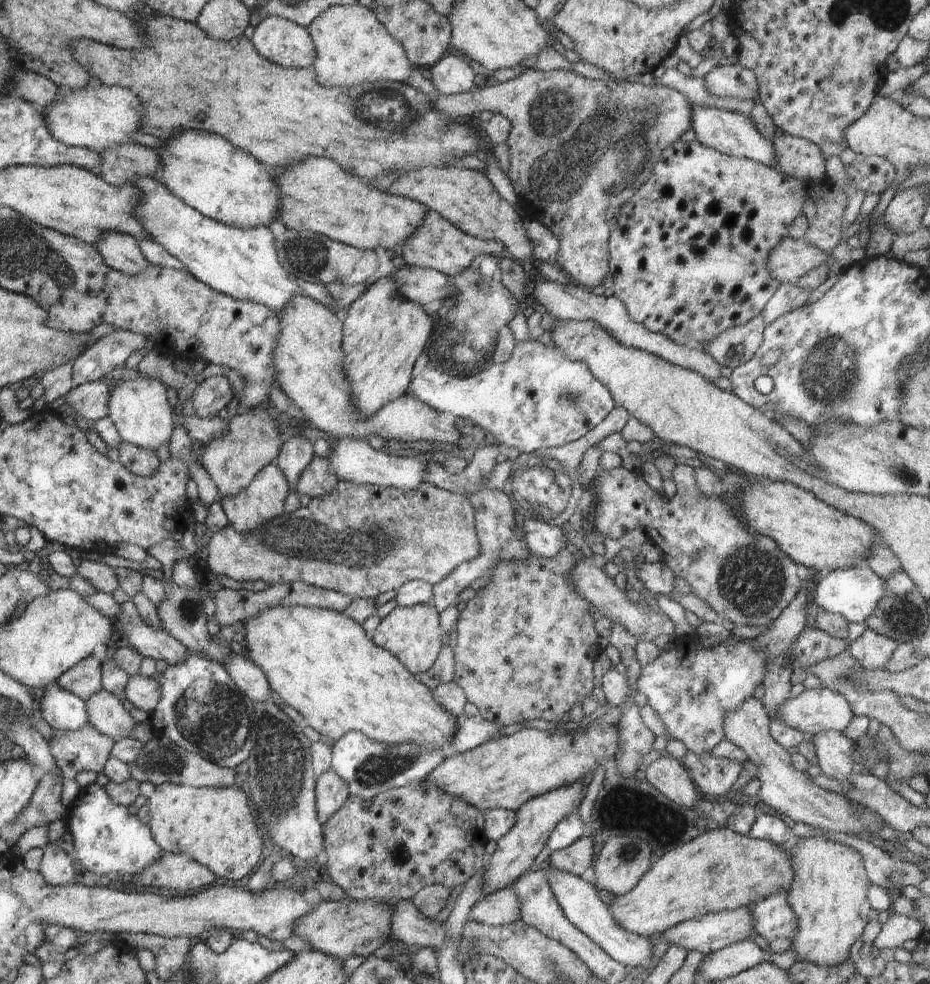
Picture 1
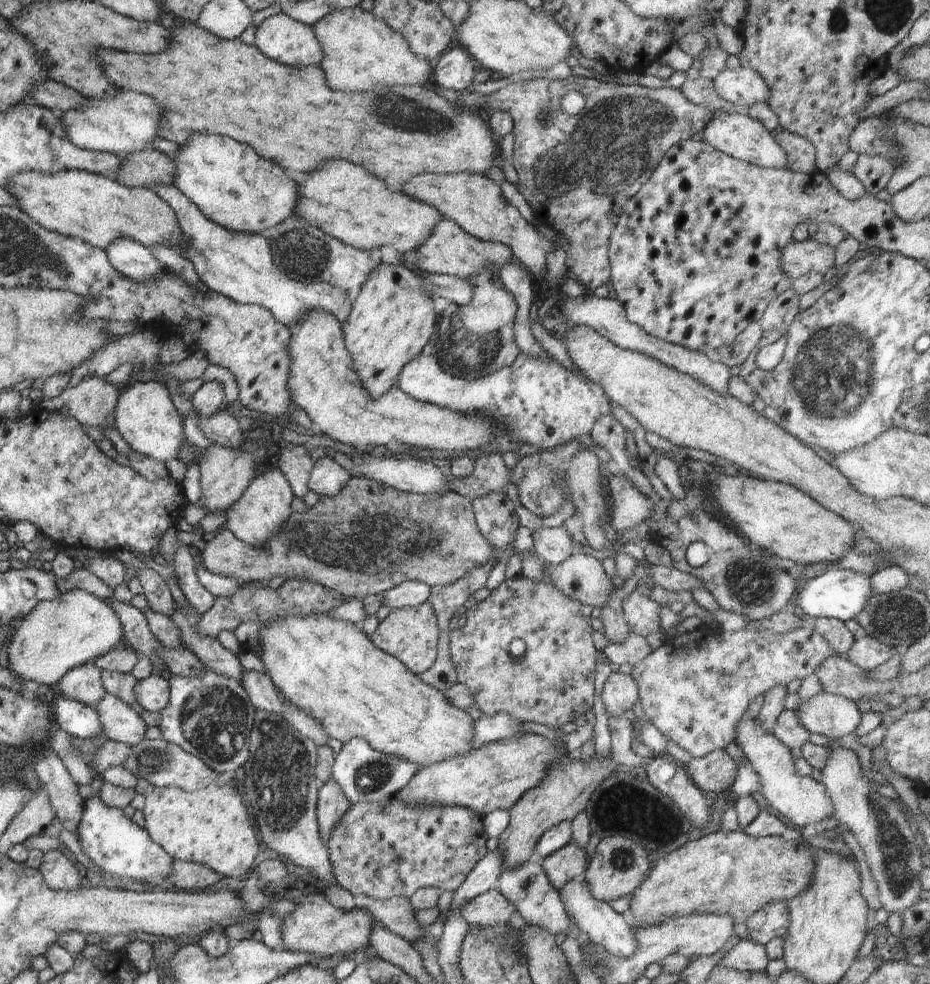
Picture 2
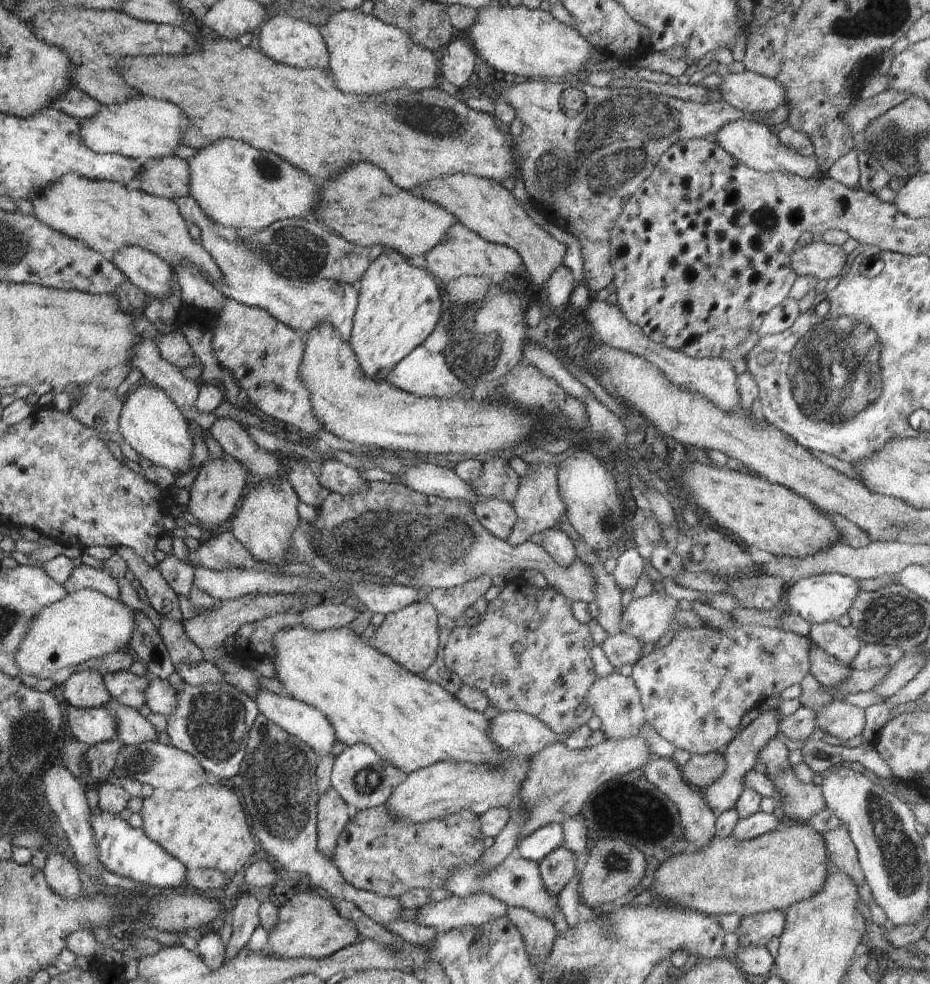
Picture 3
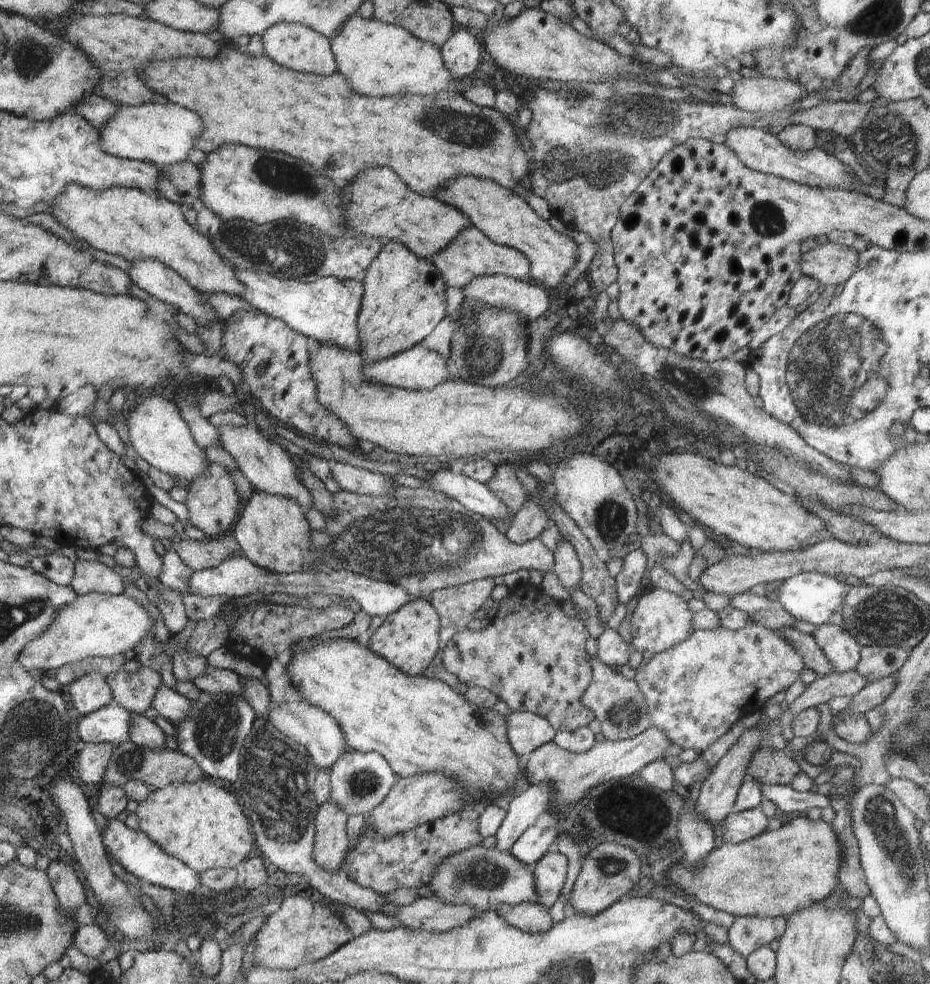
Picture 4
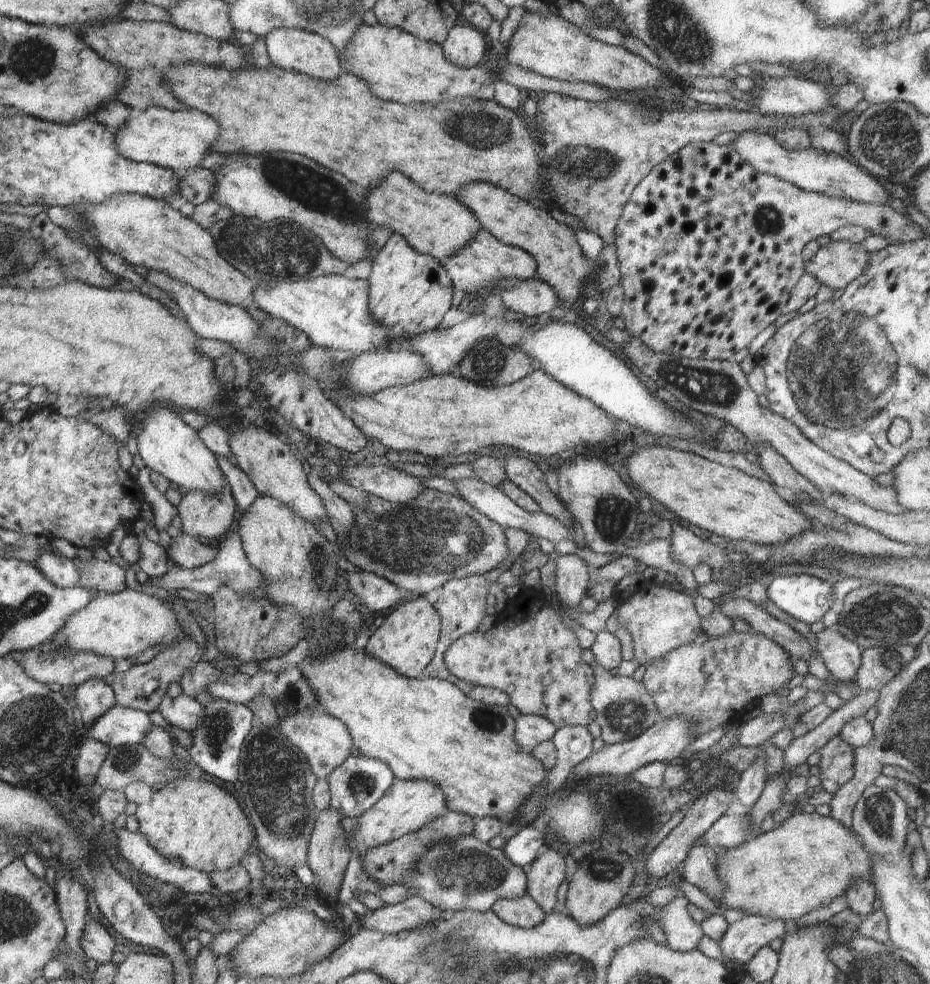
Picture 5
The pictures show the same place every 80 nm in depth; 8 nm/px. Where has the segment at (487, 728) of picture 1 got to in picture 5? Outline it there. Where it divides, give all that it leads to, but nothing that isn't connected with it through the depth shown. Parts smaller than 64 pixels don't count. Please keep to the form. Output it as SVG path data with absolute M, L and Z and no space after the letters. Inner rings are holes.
M520 714L515 723L514 740L526 753L531 753L538 743L551 741L558 730L547 718Z

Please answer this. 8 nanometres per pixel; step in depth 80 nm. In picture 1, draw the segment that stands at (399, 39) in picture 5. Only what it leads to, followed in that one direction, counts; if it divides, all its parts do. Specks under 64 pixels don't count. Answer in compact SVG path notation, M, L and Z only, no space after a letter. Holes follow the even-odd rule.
M357 2L353 5L334 5L328 7L307 26L306 30L310 35L310 39L312 40L315 49L315 60L312 62L311 68L315 71L318 84L322 84L322 86L354 86L354 84L369 83L374 80L390 80L398 83L405 83L411 74L411 69L418 68L408 61L404 48L396 40L392 39L390 34L388 34L388 31L384 28L384 25L378 20L376 13L371 11L369 8L361 6Z

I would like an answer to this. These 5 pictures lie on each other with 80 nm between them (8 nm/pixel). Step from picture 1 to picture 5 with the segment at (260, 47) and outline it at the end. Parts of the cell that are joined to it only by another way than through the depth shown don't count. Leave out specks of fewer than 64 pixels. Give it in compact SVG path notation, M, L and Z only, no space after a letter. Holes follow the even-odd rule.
M275 28L265 36L265 42L272 65L328 81L336 79L343 72L334 45L316 33L299 28Z

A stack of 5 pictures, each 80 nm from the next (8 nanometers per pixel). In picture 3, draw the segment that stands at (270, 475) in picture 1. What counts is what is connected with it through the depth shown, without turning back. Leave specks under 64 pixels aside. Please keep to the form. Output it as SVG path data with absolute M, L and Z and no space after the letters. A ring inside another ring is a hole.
M286 478L278 479L275 483L257 481L250 484L238 512L230 518L231 531L256 560L271 564L273 570L279 570L289 564L285 560L285 550L291 541L291 532L299 526L299 502L293 486Z

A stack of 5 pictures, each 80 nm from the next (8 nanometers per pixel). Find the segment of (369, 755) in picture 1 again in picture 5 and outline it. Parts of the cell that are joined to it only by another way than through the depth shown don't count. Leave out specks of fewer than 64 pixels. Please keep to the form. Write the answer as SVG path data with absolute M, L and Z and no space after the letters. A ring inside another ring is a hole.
M348 756L329 775L329 791L331 794L330 807L337 810L344 817L356 818L369 808L372 808L378 800L396 780L386 763L376 757Z

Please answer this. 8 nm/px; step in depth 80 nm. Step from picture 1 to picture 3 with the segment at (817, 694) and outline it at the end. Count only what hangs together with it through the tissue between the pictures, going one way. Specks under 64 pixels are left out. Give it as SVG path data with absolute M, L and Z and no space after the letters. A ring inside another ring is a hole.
M831 699L819 711L814 711L815 728L830 736L837 736L841 742L846 742L854 736L861 735L865 725L865 712L856 705Z

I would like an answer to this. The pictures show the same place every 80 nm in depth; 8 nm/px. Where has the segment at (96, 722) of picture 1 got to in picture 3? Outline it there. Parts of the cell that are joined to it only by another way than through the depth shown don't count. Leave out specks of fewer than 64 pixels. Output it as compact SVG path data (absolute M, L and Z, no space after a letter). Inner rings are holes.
M111 696L103 706L112 716L117 729L115 738L123 745L137 745L157 741L154 726L136 709L124 706Z

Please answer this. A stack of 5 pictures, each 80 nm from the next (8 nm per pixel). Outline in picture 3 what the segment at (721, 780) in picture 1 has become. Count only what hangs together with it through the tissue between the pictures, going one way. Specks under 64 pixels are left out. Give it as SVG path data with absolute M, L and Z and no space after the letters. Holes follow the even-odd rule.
M722 753L692 755L688 762L680 767L683 779L692 787L704 790L714 784L726 770L726 759Z

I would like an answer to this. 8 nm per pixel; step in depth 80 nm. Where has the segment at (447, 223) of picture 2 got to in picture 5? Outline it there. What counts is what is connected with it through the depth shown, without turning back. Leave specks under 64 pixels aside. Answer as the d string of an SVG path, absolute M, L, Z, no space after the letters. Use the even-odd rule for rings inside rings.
M478 229L471 239L459 251L450 255L440 264L446 269L454 289L464 290L472 295L487 296L493 289L493 282L498 279L517 278L530 280L535 276L536 261L521 248L504 244L487 230Z

